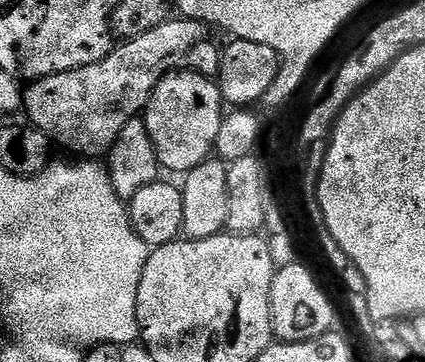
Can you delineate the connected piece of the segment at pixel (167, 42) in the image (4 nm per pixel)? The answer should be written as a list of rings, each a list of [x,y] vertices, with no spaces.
[[[181,16],[171,17],[170,21],[160,24],[160,28],[152,28],[152,32],[144,32],[144,36],[127,38],[115,45],[104,60],[87,66],[75,66],[49,74],[43,78],[33,79],[24,90],[24,114],[27,114],[29,125],[37,126],[40,132],[50,137],[51,143],[71,150],[71,155],[81,156],[86,160],[98,160],[110,153],[112,144],[116,144],[116,136],[120,136],[124,124],[128,120],[139,117],[150,102],[152,92],[167,74],[179,69],[185,63],[188,52],[198,42],[208,38],[208,27],[205,22],[196,22],[193,18]]]

